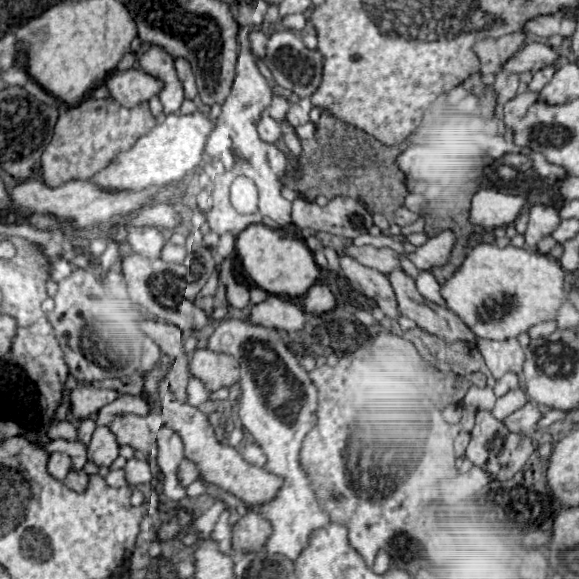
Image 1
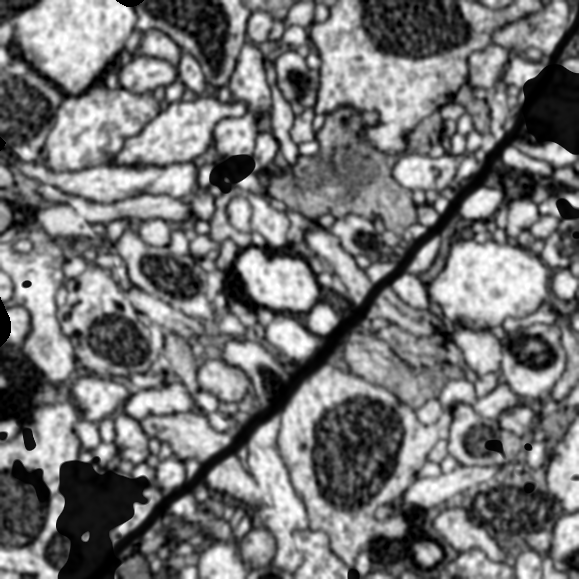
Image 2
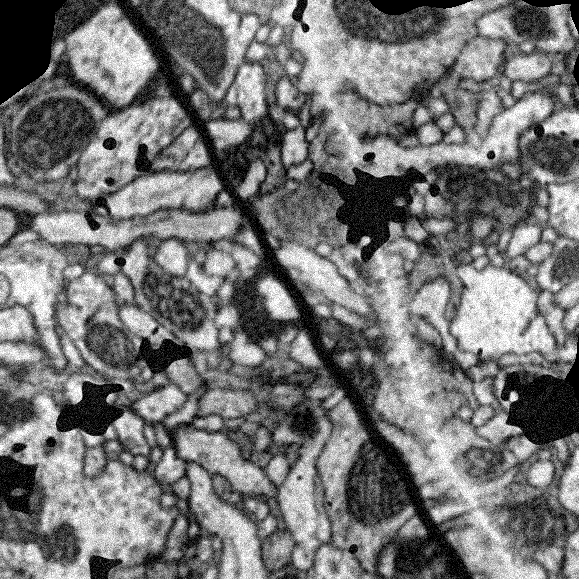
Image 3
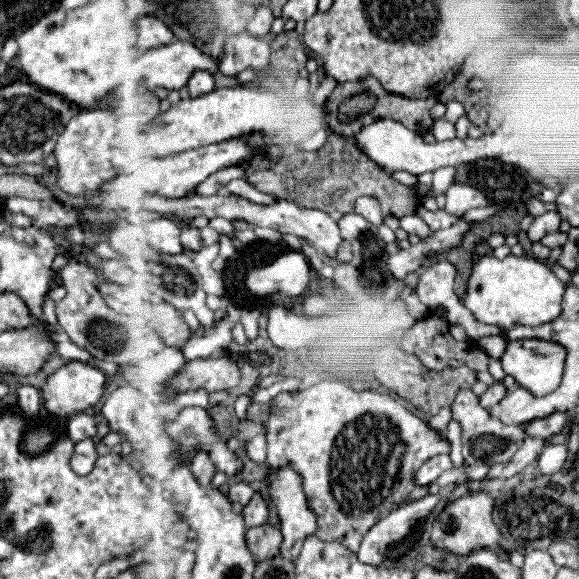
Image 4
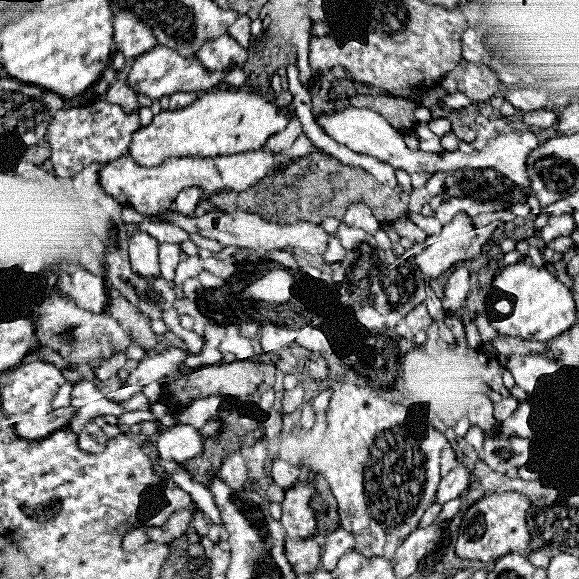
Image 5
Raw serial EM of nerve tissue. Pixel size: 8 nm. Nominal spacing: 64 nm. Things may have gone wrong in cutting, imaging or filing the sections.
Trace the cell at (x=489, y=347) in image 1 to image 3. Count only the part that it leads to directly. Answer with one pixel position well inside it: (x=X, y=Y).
(x=484, y=391)

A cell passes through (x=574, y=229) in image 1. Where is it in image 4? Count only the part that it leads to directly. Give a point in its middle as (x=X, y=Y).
(x=557, y=239)

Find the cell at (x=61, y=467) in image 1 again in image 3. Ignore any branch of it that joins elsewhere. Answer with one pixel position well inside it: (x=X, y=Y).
(x=94, y=461)

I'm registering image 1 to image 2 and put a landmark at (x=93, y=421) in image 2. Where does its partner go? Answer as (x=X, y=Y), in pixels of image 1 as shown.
(x=78, y=421)

